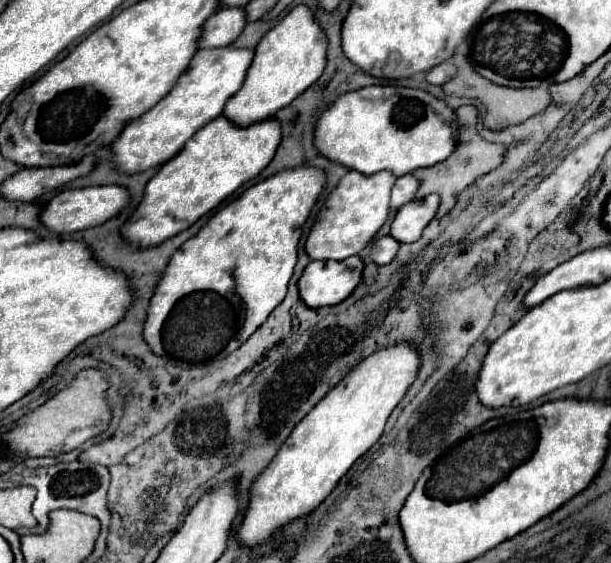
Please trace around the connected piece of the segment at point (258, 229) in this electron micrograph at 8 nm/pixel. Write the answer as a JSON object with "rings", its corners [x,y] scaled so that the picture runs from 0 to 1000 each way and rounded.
{"rings":[[[488,295],[484,302],[462,302],[458,309],[448,309],[445,316],[435,316],[432,323],[422,323],[416,330],[409,330],[403,341],[396,341],[386,355],[380,355],[373,366],[360,369],[327,409],[324,416],[318,416],[311,426],[304,426],[278,458],[275,472],[268,476],[262,497],[259,497],[259,508],[255,508],[255,519],[245,533],[245,544],[242,544],[242,554],[239,554],[239,572],[236,572],[236,586],[232,586],[232,597],[239,604],[239,611],[245,615],[245,622],[255,629],[255,632],[265,632],[265,636],[275,636],[285,650],[298,650],[298,654],[318,654],[318,650],[334,650],[334,647],[344,647],[350,639],[360,639],[360,636],[370,636],[373,629],[380,629],[386,618],[393,618],[406,600],[409,593],[429,579],[435,572],[435,565],[442,561],[442,554],[465,533],[468,526],[468,508],[471,508],[471,497],[478,494],[478,483],[481,483],[481,472],[484,472],[484,462],[488,462],[488,451],[484,451],[484,440],[488,440],[488,426],[494,419],[494,398],[501,394],[501,387],[507,384],[507,373],[517,359],[517,352],[524,348],[530,334],[530,306],[520,302],[520,298],[507,298],[507,295]]]}

